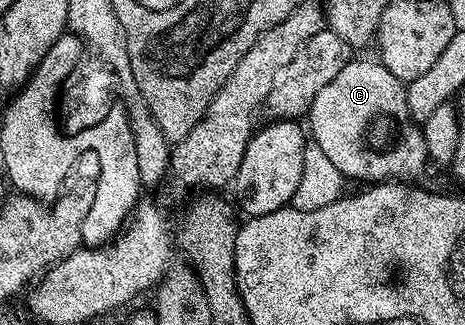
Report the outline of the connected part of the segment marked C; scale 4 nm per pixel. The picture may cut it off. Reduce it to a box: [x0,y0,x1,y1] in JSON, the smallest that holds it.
[308,58,429,182]

